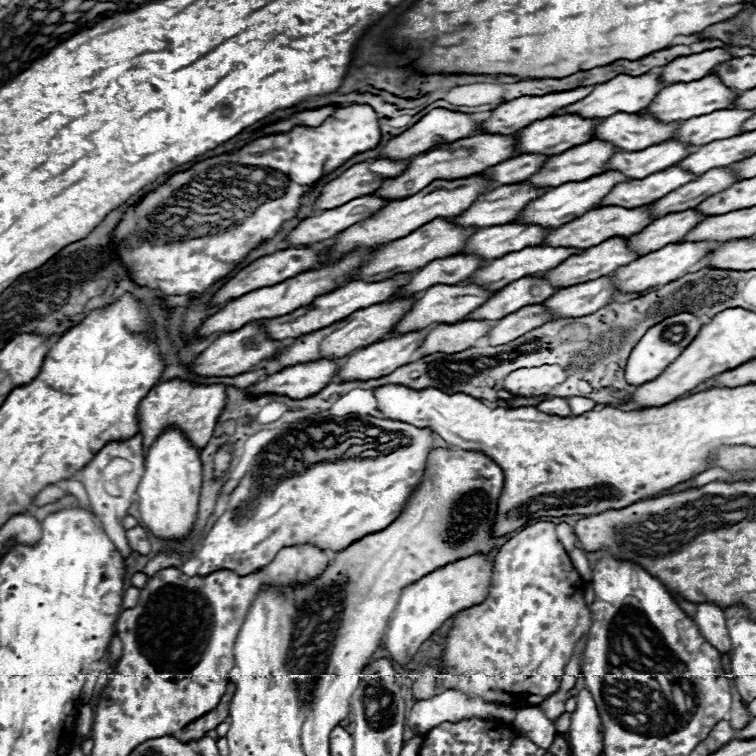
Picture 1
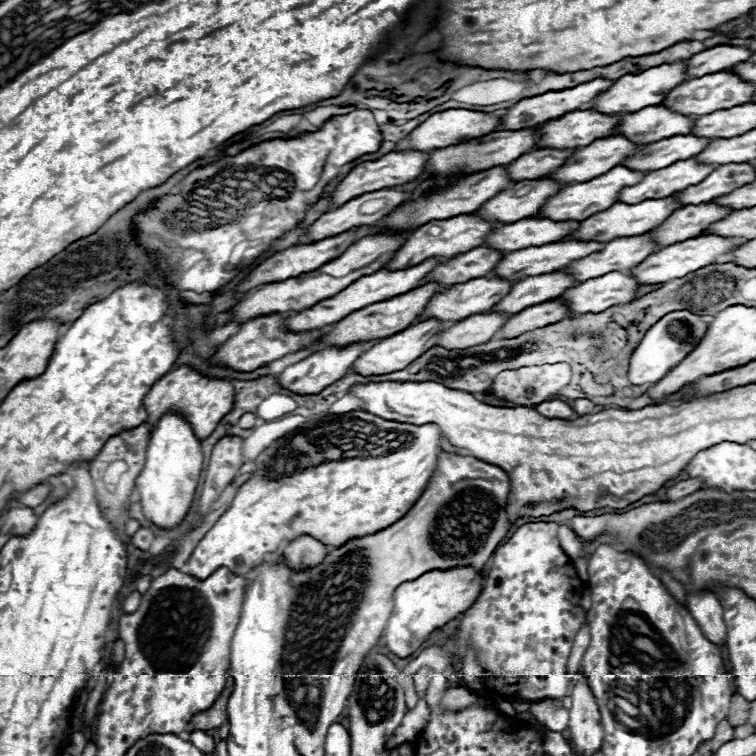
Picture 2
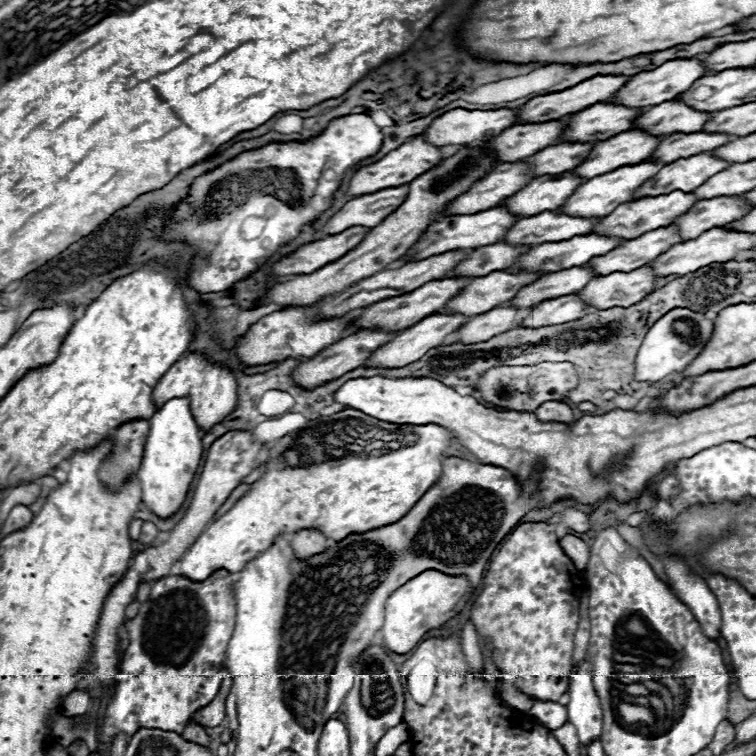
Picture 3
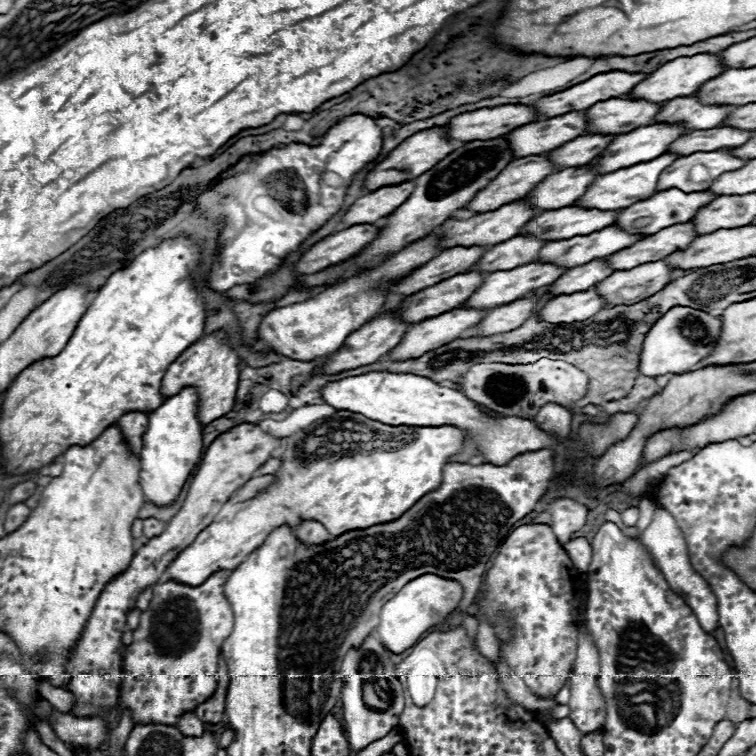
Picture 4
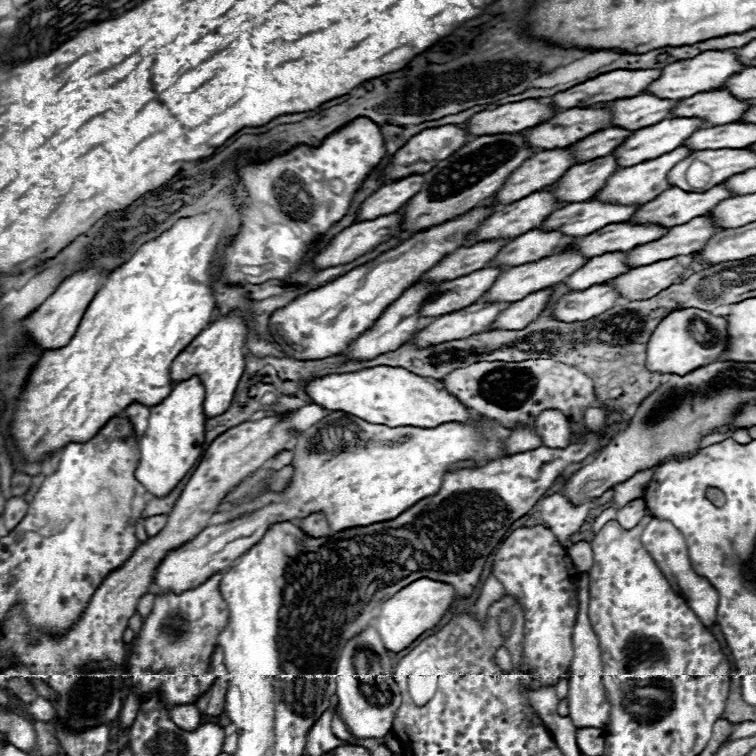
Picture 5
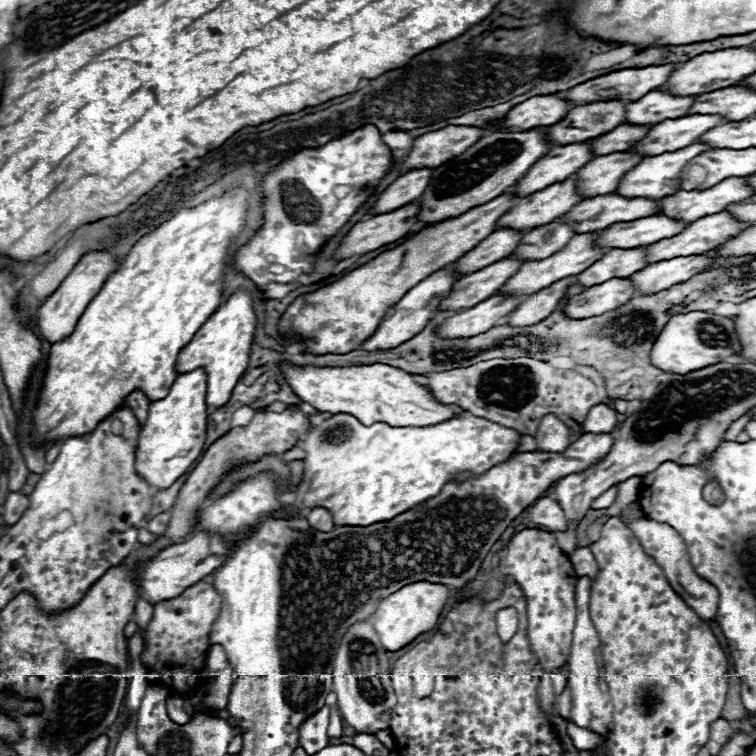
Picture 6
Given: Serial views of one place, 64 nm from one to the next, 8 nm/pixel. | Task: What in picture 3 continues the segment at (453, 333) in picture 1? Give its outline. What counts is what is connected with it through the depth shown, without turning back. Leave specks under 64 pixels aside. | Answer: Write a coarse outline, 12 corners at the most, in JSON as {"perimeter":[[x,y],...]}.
{"perimeter":[[516,308],[470,316],[444,344],[478,344],[508,332]]}

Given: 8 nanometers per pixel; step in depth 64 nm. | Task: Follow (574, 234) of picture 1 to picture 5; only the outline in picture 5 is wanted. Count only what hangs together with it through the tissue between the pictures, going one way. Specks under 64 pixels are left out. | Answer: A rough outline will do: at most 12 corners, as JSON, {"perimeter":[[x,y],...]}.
{"perimeter":[[724,186],[706,192],[664,190],[642,204],[630,224],[686,224],[730,198]]}

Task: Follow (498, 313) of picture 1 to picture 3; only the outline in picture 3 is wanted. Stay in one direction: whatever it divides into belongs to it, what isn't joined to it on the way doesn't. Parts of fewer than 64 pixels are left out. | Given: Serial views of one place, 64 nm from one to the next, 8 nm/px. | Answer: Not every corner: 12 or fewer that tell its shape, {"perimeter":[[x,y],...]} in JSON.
{"perimeter":[[588,268],[552,272],[506,302],[532,308],[574,294],[598,274]]}

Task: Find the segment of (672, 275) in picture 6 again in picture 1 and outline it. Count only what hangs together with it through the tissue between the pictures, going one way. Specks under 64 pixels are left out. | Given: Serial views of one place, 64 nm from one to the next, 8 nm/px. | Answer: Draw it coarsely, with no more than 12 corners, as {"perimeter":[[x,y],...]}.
{"perimeter":[[610,280],[560,288],[542,304],[556,318],[578,318],[618,292]]}

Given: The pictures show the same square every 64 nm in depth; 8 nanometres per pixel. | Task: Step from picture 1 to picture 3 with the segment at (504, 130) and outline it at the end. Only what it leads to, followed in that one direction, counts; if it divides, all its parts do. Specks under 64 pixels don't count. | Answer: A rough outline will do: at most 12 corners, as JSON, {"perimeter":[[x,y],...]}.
{"perimeter":[[594,76],[518,108],[516,124],[558,120],[608,100],[626,76]]}

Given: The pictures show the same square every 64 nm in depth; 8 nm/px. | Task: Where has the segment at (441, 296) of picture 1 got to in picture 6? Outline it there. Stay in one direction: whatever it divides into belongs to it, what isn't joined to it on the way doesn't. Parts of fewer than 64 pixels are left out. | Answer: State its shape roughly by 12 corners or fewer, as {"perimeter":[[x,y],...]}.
{"perimeter":[[576,234],[556,256],[524,262],[496,294],[528,296],[576,276],[608,250]]}

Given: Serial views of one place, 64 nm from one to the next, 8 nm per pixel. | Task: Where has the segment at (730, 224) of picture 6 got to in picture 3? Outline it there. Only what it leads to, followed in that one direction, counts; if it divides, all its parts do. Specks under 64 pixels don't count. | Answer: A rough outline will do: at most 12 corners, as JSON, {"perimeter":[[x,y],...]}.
{"perimeter":[[674,228],[624,240],[588,260],[598,274],[630,272],[682,242]]}

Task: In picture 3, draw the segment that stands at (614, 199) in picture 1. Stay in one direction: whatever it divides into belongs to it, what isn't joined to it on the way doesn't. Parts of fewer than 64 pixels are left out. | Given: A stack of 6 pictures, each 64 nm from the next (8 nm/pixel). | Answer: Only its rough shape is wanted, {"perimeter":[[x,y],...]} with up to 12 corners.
{"perimeter":[[710,154],[664,166],[634,200],[674,190],[692,192],[728,166]]}

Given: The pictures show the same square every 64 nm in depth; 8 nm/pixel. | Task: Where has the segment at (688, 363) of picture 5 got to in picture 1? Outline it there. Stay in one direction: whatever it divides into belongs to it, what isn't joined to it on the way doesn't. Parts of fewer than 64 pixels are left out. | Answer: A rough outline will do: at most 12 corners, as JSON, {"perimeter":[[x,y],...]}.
{"perimeter":[[688,312],[652,326],[632,348],[626,382],[654,380],[702,328]]}

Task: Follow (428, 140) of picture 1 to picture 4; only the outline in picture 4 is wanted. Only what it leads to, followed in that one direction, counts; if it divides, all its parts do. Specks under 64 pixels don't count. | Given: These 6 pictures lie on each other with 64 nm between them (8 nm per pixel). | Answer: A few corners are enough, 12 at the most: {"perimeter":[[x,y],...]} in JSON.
{"perimeter":[[532,106],[482,108],[450,118],[458,142],[492,140],[536,122]]}

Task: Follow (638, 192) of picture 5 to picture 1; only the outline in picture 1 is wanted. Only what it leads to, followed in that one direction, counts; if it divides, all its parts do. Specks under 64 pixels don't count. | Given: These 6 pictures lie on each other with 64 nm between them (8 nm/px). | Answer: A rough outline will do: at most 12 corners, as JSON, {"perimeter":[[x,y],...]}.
{"perimeter":[[620,172],[550,188],[512,224],[558,226],[598,208]]}

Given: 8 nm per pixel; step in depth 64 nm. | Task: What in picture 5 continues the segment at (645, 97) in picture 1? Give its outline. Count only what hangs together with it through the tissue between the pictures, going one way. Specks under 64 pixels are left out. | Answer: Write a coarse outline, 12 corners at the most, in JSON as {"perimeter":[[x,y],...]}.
{"perimeter":[[732,50],[666,64],[644,94],[688,98],[746,66]]}

